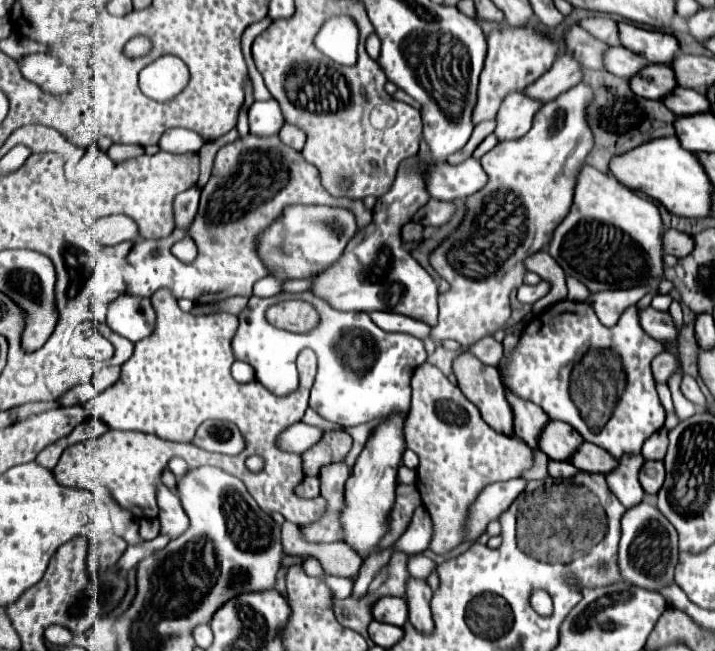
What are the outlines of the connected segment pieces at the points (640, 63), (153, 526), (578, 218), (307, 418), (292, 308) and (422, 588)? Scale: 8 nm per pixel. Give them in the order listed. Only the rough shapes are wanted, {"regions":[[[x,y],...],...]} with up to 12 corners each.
{"regions":[[[626,48],[604,52],[604,70],[630,78],[646,60]],[[140,520],[140,536],[152,540],[160,533],[160,522]],[[586,166],[548,254],[592,294],[660,278],[658,206]],[[306,410],[302,422],[324,430],[338,430],[340,426],[320,418],[314,410]],[[280,302],[268,322],[290,332],[308,332],[318,314],[308,302]],[[426,580],[406,582],[408,620],[432,630],[432,588]]]}

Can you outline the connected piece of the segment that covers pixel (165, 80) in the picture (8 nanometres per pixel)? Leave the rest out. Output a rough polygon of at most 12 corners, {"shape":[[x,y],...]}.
{"shape":[[162,56],[140,72],[140,90],[156,102],[176,98],[188,68]]}

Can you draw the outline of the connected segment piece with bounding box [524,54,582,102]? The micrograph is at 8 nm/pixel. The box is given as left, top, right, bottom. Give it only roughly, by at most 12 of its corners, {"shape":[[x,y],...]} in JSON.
{"shape":[[564,54],[524,94],[550,102],[582,80],[580,64]]}

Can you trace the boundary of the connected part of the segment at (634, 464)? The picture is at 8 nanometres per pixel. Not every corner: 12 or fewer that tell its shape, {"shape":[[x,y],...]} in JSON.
{"shape":[[642,454],[620,458],[606,476],[610,490],[626,508],[640,504]]}

